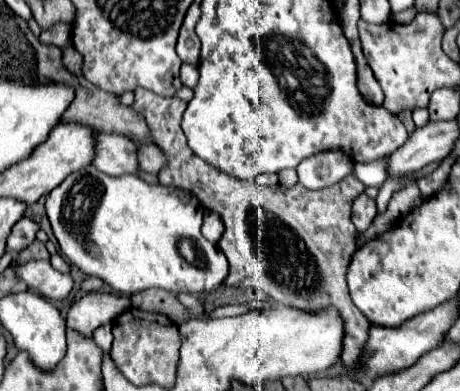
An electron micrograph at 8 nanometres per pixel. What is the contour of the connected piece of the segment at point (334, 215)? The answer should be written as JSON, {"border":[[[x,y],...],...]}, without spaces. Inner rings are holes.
{"border":[[[137,88],[133,110],[145,116],[155,144],[169,160],[159,174],[159,182],[195,194],[207,210],[221,216],[225,232],[219,240],[219,248],[229,260],[229,276],[223,284],[233,288],[261,288],[277,302],[303,310],[325,308],[325,304],[337,306],[345,320],[345,348],[341,362],[351,370],[357,370],[371,322],[351,302],[345,274],[355,252],[357,236],[351,222],[351,206],[365,186],[355,176],[347,176],[339,184],[323,190],[307,190],[301,184],[295,184],[293,188],[281,184],[263,188],[249,180],[237,180],[225,176],[225,172],[217,172],[211,164],[205,164],[185,144],[185,134],[181,132],[181,112],[185,112],[185,102],[175,96],[163,98],[145,88]]]}

